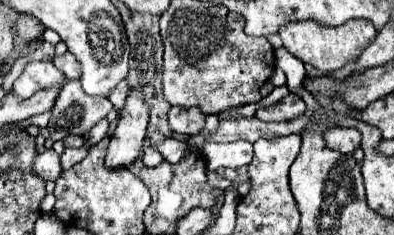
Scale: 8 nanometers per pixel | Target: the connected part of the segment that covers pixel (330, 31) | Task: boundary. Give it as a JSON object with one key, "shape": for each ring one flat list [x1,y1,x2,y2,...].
{"shape":[[352,19,348,23,342,23,338,27,326,27,316,21,294,21,286,23,278,29,280,39,284,41,284,47,298,57,302,63,310,63,312,67,320,69,322,73,334,73,336,69,344,67,350,61,356,61,360,53,374,41,376,29,370,21,364,19]]}

